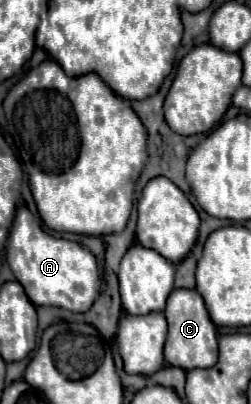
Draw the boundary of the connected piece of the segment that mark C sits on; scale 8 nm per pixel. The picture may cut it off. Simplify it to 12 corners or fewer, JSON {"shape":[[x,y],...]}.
{"shape":[[196,289],[168,297],[164,359],[184,371],[218,359],[216,327]]}

